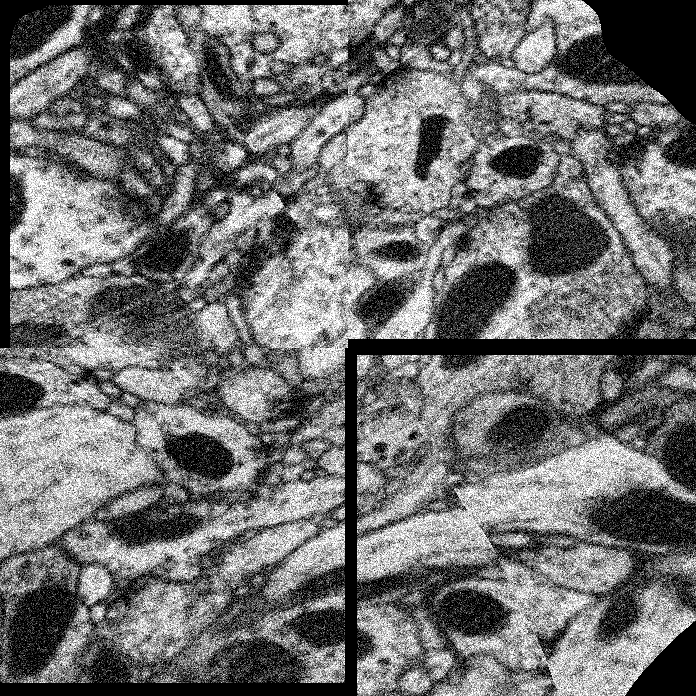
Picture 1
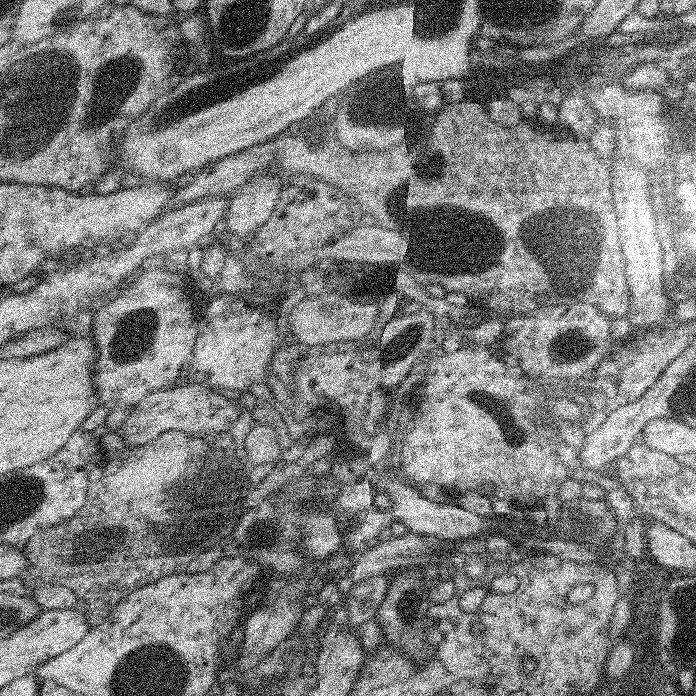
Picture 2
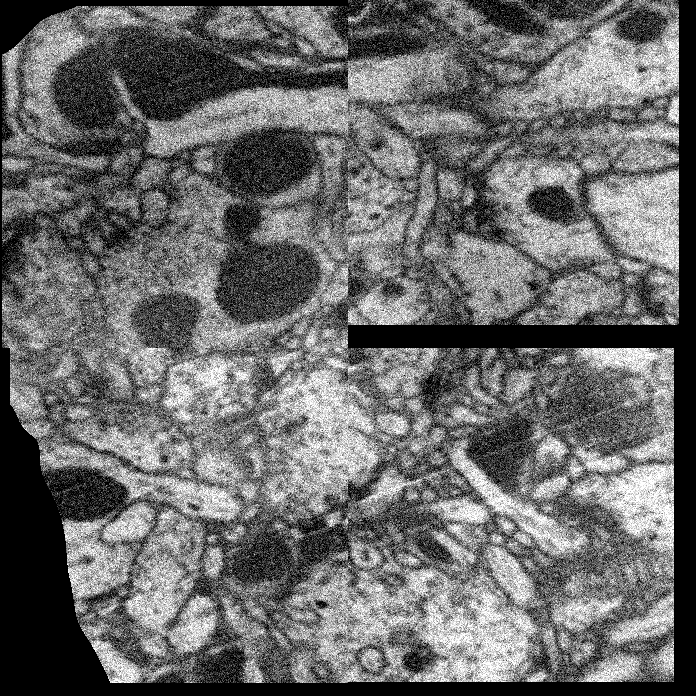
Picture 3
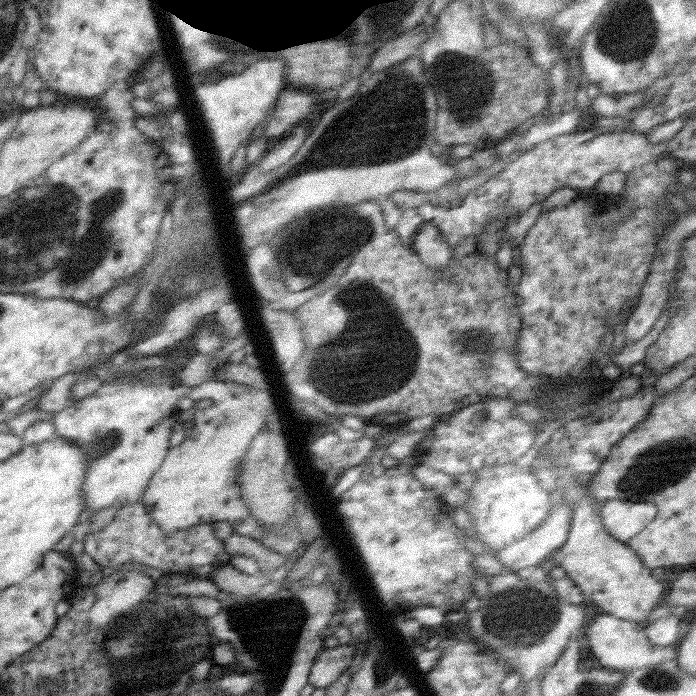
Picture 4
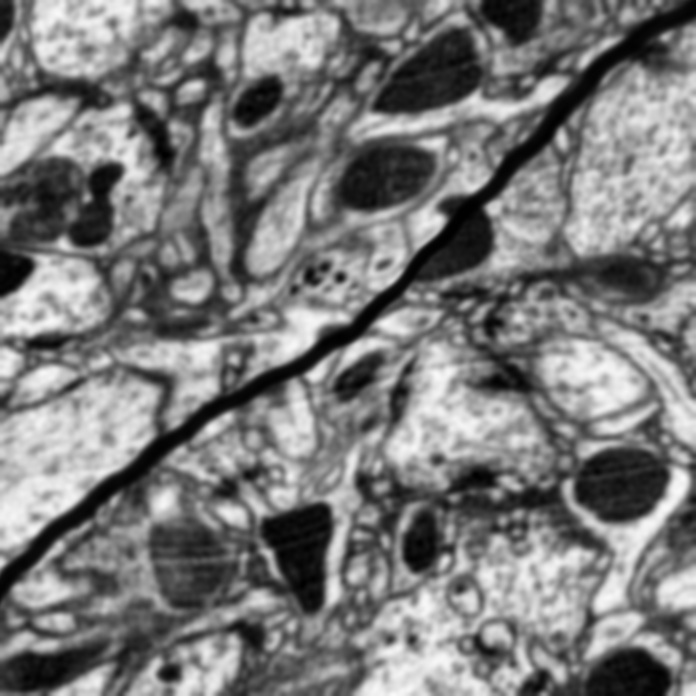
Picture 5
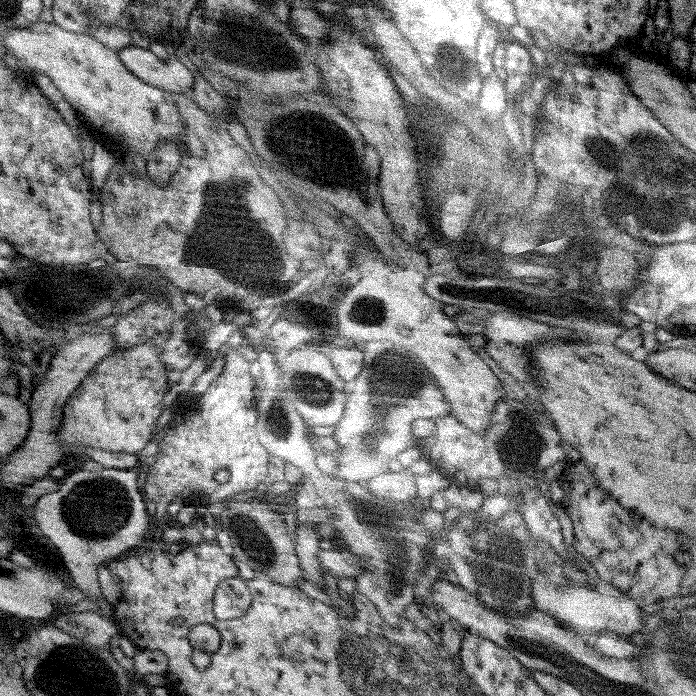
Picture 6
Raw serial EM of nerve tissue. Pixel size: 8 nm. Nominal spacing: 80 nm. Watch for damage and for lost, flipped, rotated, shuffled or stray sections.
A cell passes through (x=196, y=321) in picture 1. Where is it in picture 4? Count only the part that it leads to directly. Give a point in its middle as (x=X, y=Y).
(x=226, y=578)

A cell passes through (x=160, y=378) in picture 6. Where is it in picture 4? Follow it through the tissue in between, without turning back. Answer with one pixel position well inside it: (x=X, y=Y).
(x=507, y=505)

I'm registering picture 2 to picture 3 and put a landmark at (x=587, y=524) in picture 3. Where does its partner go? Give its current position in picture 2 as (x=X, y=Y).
(x=244, y=608)

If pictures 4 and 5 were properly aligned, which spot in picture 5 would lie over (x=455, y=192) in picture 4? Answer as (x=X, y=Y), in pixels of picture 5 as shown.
(x=518, y=124)

